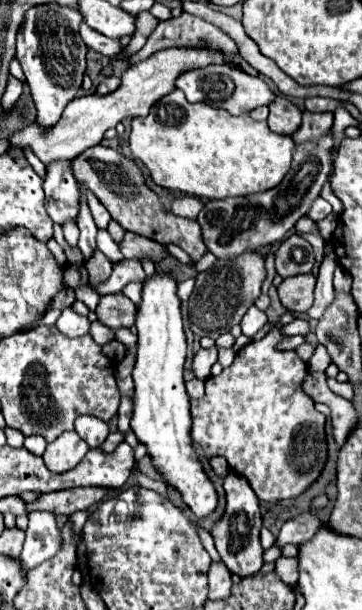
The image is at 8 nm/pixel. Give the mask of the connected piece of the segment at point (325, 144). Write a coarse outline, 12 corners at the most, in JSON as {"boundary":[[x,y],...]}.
{"boundary":[[333,137],[297,145],[277,189],[207,201],[207,249],[235,259],[287,237],[331,175]]}

